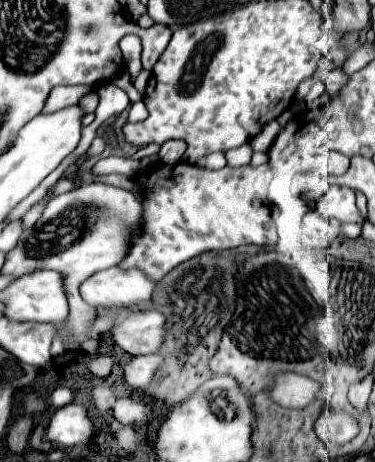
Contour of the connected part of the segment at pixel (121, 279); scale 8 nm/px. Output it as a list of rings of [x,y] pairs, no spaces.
[[[111,267],[91,275],[81,287],[81,297],[93,307],[121,307],[147,301],[155,289],[155,281],[141,269]]]

